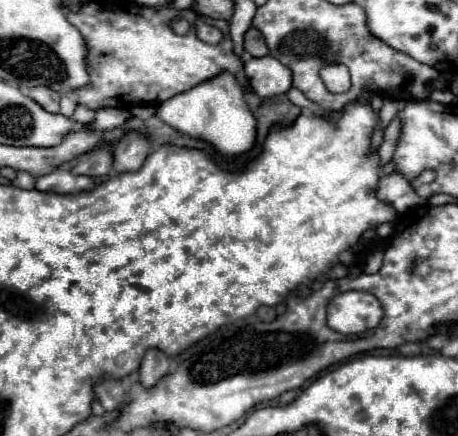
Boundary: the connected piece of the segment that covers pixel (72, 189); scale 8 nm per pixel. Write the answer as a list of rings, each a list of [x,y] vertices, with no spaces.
[[[54,167],[50,173],[36,177],[38,191],[50,193],[80,193],[92,189],[96,183],[86,175],[74,175],[64,167]]]

